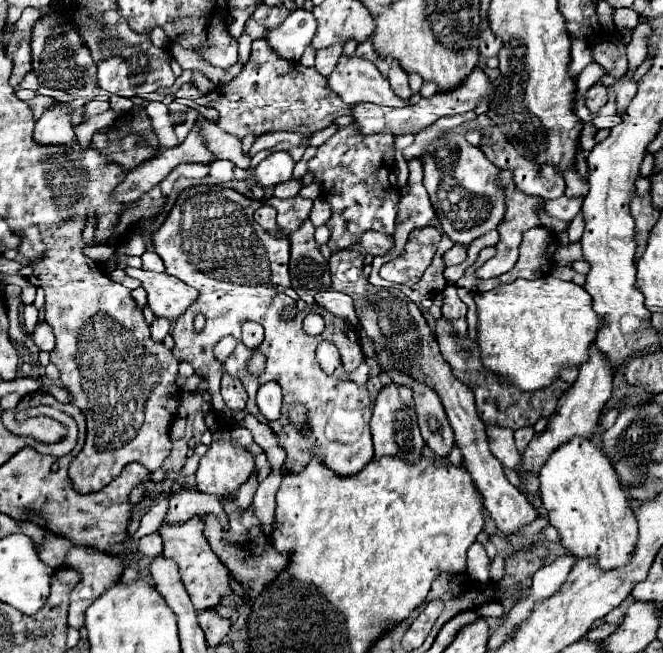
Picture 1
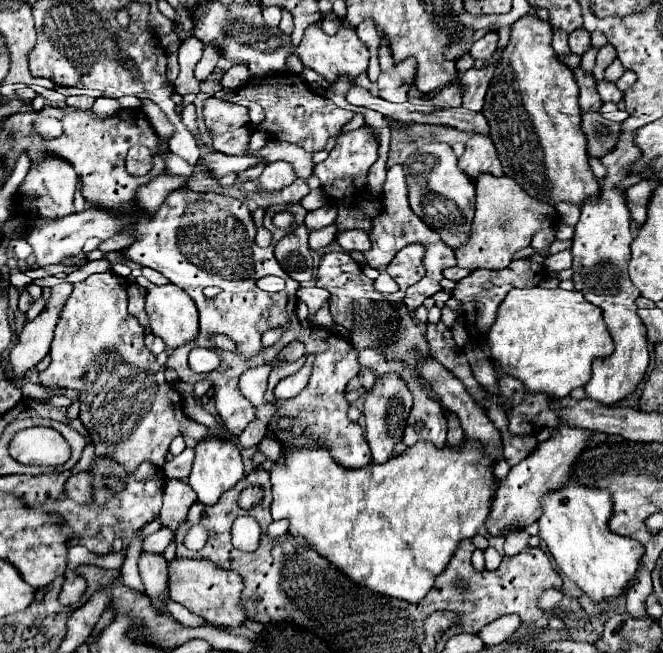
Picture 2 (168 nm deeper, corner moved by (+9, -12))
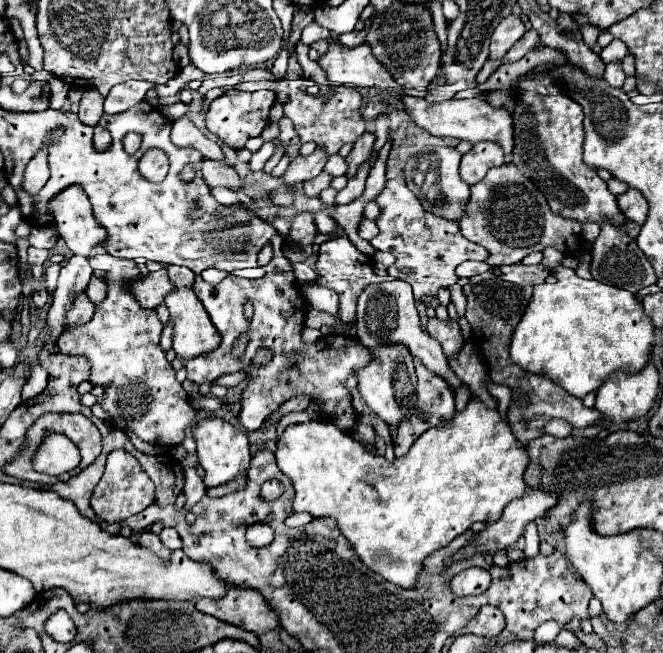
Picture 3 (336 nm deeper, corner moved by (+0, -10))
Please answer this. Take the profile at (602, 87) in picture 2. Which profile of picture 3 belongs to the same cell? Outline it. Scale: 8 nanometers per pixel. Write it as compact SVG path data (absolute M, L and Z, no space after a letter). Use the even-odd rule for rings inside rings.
M607 64L607 70L605 70L603 78L605 78L613 88L621 88L621 86L623 86L623 80L625 80L625 74L623 74L623 70L621 70L619 64Z

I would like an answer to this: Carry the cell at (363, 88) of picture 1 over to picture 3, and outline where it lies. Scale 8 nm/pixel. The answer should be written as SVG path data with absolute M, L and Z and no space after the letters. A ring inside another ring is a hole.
M403 98L403 108L411 116L411 120L419 126L431 132L433 136L449 136L467 140L471 144L491 140L497 142L505 154L511 154L513 150L513 120L511 114L505 108L493 108L483 98L473 100L445 100L445 102L427 102L425 98Z

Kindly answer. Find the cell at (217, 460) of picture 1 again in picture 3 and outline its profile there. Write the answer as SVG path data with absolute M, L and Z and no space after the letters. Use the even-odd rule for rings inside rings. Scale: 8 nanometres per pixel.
M207 418L195 426L193 434L195 434L195 442L197 442L199 464L205 470L203 482L207 488L229 484L237 476L249 472L251 450L249 450L249 438L245 432L237 432L229 422L225 422L221 418Z

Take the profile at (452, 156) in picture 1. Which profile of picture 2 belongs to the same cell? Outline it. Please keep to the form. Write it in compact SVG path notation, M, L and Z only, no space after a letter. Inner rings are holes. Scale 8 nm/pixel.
M430 142L420 146L402 164L408 184L408 200L414 214L424 220L432 230L442 234L442 240L450 248L458 248L468 240L474 220L474 182L458 168L456 154L448 144Z

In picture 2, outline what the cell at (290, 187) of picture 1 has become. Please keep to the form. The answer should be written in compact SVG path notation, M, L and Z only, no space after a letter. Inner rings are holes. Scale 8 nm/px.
M296 178L290 186L286 186L284 190L280 190L280 196L282 196L282 202L292 204L292 202L300 202L308 192L310 192L310 188L308 188L306 180Z

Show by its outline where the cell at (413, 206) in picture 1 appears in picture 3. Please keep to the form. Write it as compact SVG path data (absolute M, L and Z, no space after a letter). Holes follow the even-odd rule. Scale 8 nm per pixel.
M403 172L385 184L383 192L377 196L377 202L381 206L381 216L377 218L379 234L371 240L371 246L375 250L391 252L395 256L395 264L387 272L397 280L409 282L415 300L423 300L425 296L437 296L439 288L453 286L457 282L455 268L461 262L487 258L487 250L481 250L479 244L465 240L457 224L423 210L421 202L407 188Z

